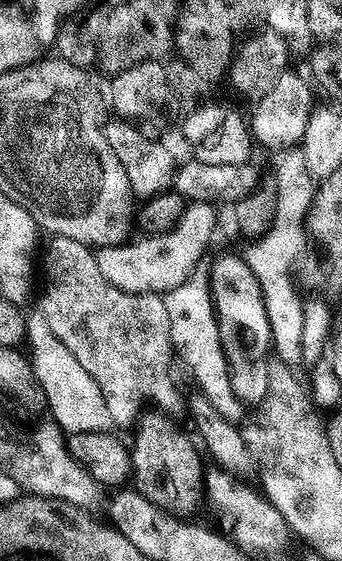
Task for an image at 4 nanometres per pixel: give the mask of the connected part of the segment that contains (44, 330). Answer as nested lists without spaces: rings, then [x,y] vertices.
[[[40,318],[26,319],[25,331],[28,347],[31,346],[29,358],[32,372],[43,391],[46,407],[52,412],[52,419],[66,433],[87,430],[112,431],[115,425],[102,391],[95,384],[95,380],[87,374],[87,370],[76,361],[71,350],[55,337],[48,323]]]

